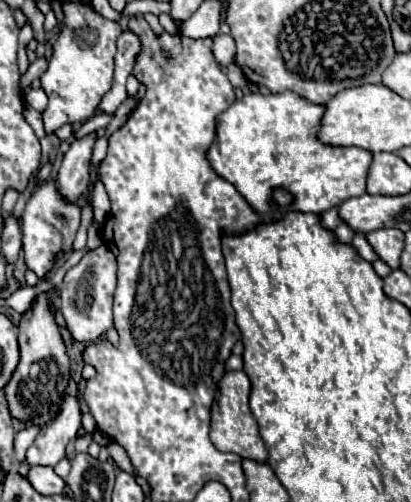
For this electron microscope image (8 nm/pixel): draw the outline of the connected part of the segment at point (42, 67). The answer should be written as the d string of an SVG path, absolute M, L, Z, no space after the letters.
M41 56L41 58L37 58L37 60L29 66L27 74L21 78L21 88L23 88L23 92L27 92L29 86L31 86L31 82L33 82L35 78L39 78L39 76L47 70L47 64L49 64L49 60L47 60L45 56Z

